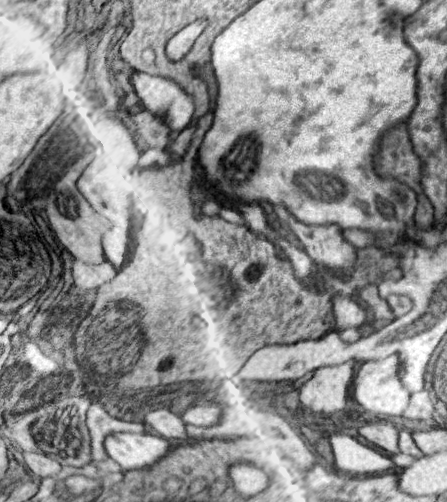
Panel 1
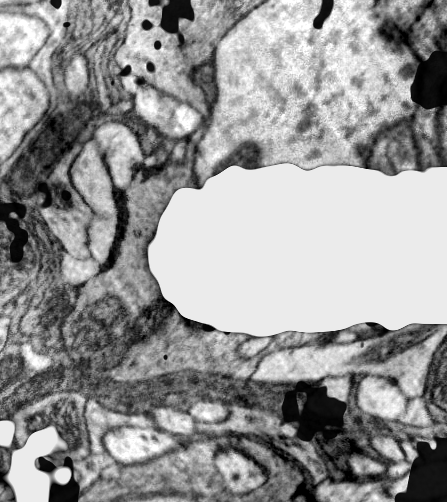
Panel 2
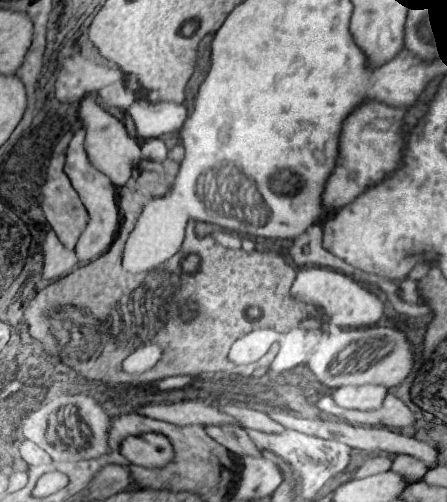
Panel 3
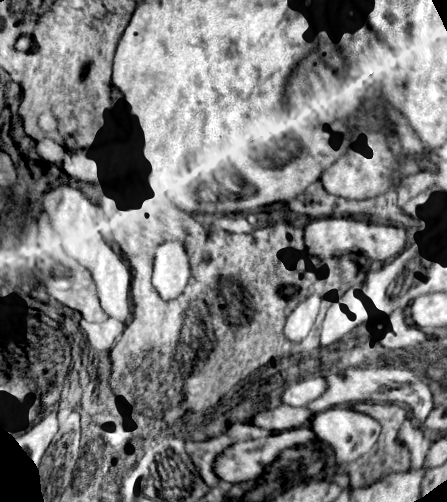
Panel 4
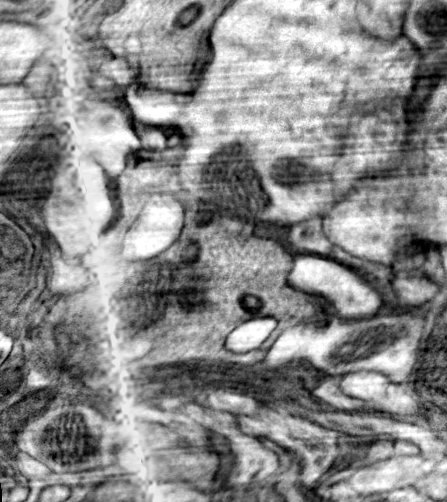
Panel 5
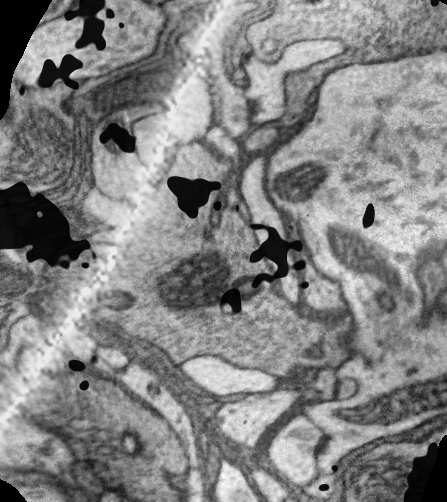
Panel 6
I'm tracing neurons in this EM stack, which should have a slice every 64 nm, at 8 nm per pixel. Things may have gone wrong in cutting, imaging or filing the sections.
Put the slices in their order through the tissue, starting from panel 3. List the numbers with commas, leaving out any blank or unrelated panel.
3, 5, 4, 2, 1, 6

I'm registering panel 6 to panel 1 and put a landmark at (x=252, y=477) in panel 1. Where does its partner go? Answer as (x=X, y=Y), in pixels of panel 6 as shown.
(x=132, y=443)

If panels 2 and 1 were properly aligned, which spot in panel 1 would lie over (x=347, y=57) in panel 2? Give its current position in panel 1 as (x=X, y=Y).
(x=343, y=51)

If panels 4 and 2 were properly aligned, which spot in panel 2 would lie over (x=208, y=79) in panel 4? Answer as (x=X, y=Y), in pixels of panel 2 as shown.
(x=298, y=91)

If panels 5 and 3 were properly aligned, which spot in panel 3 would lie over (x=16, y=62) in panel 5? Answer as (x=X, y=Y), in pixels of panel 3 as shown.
(x=13, y=51)

